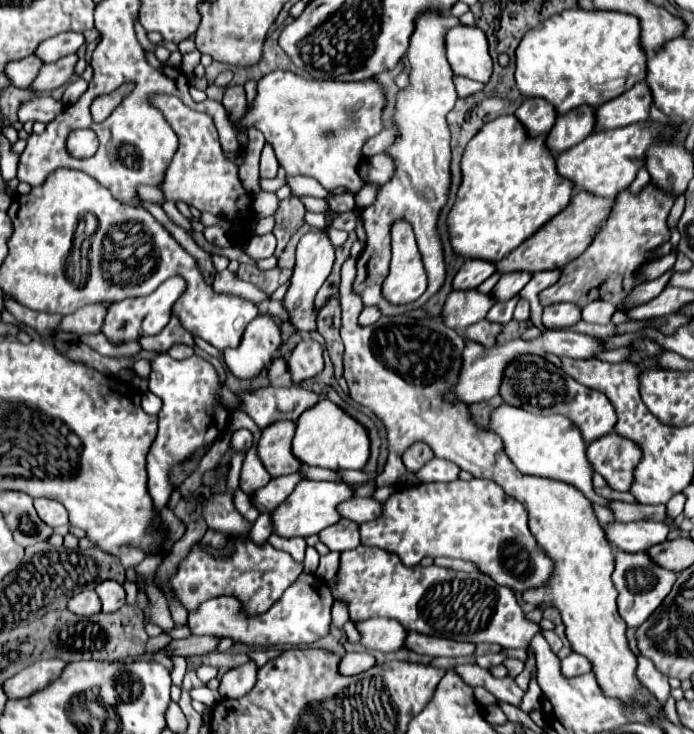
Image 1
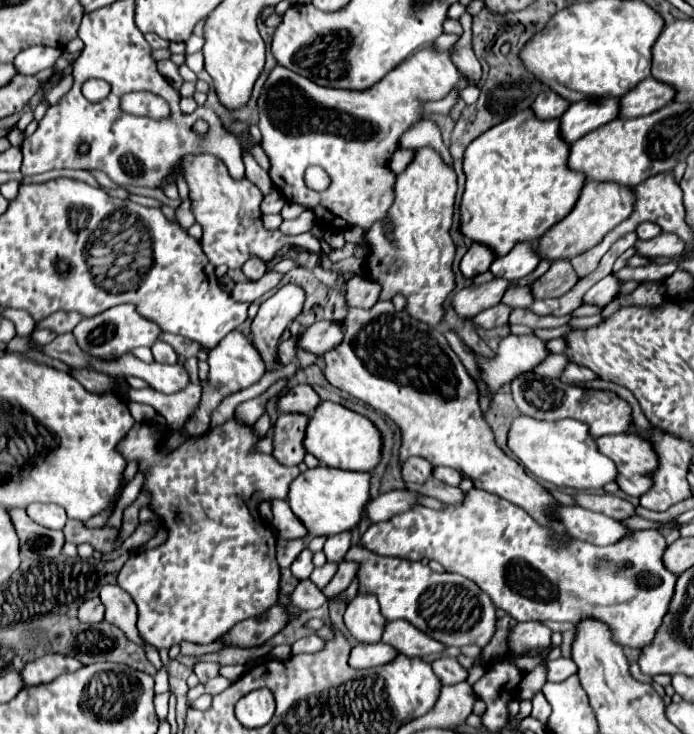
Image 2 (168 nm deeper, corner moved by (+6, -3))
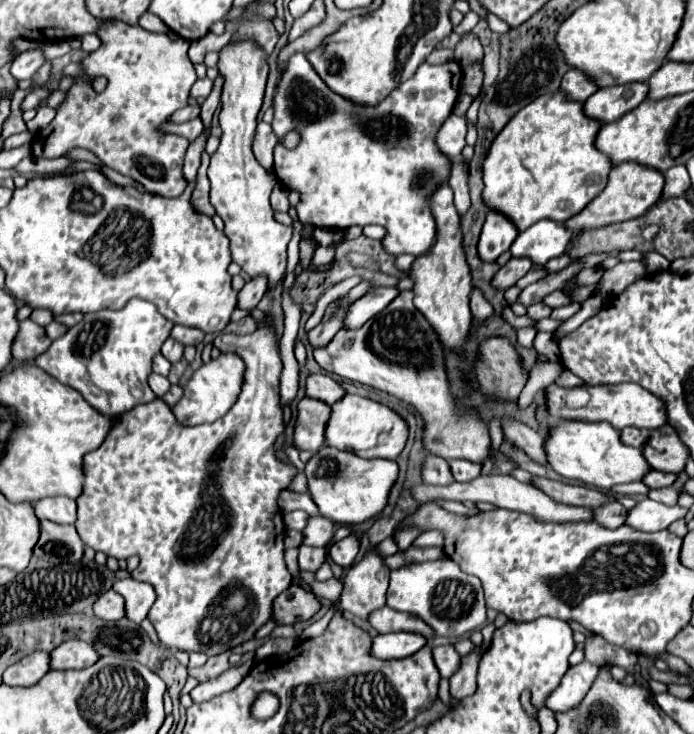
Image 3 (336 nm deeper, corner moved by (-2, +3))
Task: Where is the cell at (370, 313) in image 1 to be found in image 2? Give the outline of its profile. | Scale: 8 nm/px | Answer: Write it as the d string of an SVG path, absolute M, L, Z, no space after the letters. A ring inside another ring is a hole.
M352 277L346 281L346 301L350 307L360 307L360 309L372 309L374 303L378 301L378 285L364 277Z

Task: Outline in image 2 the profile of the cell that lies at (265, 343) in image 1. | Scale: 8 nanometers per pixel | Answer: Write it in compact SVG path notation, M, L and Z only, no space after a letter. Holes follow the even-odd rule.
M232 331L228 337L224 337L208 355L208 365L210 365L210 381L202 383L204 395L202 395L202 403L196 411L196 415L192 415L192 419L188 419L188 423L184 425L184 429L188 431L188 435L204 435L208 431L208 423L210 423L210 413L218 407L218 403L236 391L242 391L254 383L258 383L262 379L262 375L266 373L266 363L260 359L260 353L252 347L252 337L244 335L242 331Z

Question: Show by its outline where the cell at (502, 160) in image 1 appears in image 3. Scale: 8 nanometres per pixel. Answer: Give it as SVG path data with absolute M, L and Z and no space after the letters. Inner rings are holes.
M562 89L556 93L546 93L532 103L528 103L512 121L508 121L506 129L498 133L492 141L492 147L482 165L484 173L484 203L490 209L502 211L508 215L520 231L528 229L540 219L568 221L576 213L580 213L608 183L608 173L612 169L610 157L596 149L594 139L602 127L598 119L590 119L584 115L584 103L572 101L566 97Z

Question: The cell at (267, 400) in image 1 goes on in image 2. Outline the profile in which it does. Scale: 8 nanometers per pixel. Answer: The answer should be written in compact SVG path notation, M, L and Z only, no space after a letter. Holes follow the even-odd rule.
M296 385L278 399L276 407L280 413L312 415L312 411L318 407L318 403L320 403L320 397L310 385Z

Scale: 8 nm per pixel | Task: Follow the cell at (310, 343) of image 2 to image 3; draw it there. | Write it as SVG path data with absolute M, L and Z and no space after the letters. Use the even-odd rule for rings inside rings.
M376 287L374 291L366 293L362 299L354 301L350 305L350 311L344 321L344 329L356 329L364 325L368 319L372 319L376 313L386 309L400 291L396 287Z

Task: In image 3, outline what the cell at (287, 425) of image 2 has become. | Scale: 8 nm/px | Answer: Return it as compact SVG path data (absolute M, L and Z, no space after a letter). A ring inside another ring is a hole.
M304 397L298 403L298 421L294 431L294 443L298 449L316 453L324 445L324 429L332 409L324 401Z

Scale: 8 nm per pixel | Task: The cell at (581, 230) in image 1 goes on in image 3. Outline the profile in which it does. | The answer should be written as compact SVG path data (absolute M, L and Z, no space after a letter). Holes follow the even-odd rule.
M628 161L624 165L614 165L610 171L610 181L608 181L606 189L592 203L588 203L578 215L568 219L566 227L572 229L574 233L578 233L586 227L602 227L608 223L620 223L620 221L628 221L628 219L636 219L660 201L662 189L664 189L664 175L660 171L644 169L640 165L634 165L634 161Z

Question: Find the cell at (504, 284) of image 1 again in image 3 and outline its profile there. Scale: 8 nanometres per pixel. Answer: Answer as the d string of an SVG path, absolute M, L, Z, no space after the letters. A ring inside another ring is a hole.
M538 221L516 237L510 251L512 257L530 257L534 265L544 265L548 259L566 253L572 233L558 221Z

